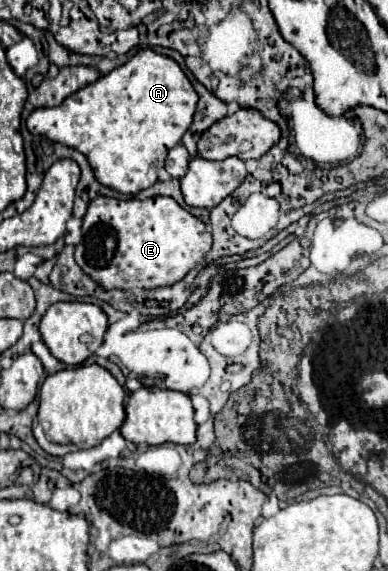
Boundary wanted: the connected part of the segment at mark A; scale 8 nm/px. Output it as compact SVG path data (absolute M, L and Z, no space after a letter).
M145 48L127 64L63 100L63 104L31 112L27 124L31 134L43 134L79 150L103 186L135 196L157 182L157 168L165 164L167 152L189 130L195 106L197 92L179 64Z

